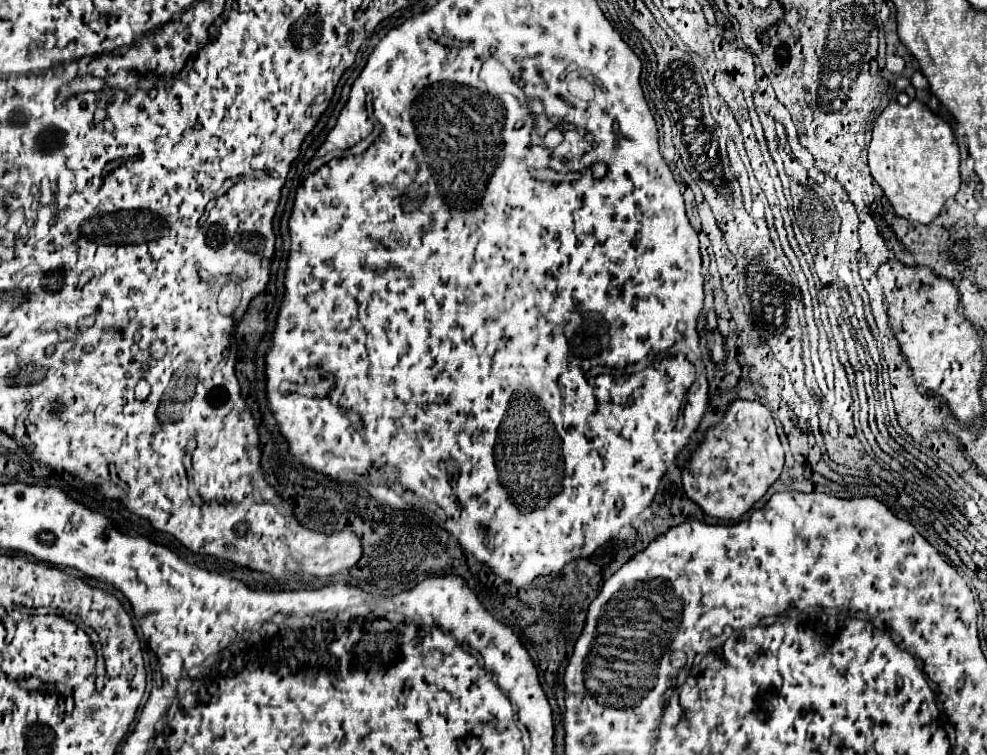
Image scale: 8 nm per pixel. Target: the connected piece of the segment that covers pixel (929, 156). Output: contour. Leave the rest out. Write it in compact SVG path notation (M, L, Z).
M912 99L908 105L892 101L878 115L868 147L868 165L896 215L908 221L930 223L946 199L954 197L960 189L958 139L950 123L934 115L918 99Z

